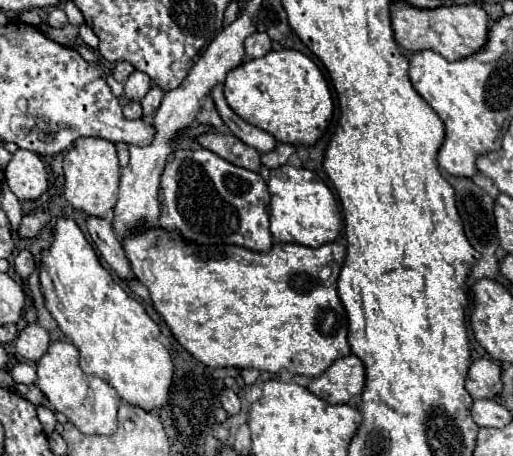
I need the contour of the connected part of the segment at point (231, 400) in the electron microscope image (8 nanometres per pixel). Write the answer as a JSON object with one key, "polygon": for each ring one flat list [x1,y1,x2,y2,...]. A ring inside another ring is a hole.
{"polygon":[[223,389,223,393,221,393,221,405,223,405,223,409,227,411,227,415,237,415,239,413,239,409,241,409,241,403,239,403,239,397,231,391,231,389]]}

